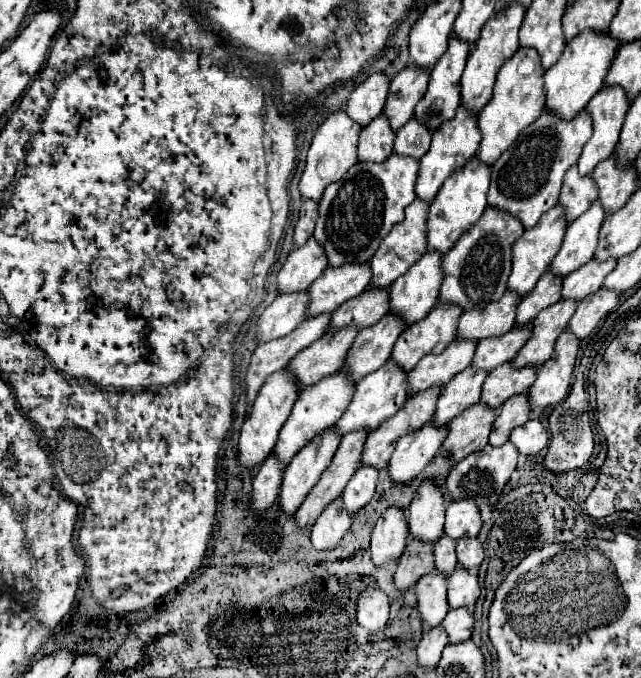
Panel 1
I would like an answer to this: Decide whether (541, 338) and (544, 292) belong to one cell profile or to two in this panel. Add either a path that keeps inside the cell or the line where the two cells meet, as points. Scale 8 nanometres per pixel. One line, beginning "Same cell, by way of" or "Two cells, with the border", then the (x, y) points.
Two cells, with the border (530, 326), (534, 318), (542, 310), (545, 310), (548, 306), (553, 306), (561, 299)

